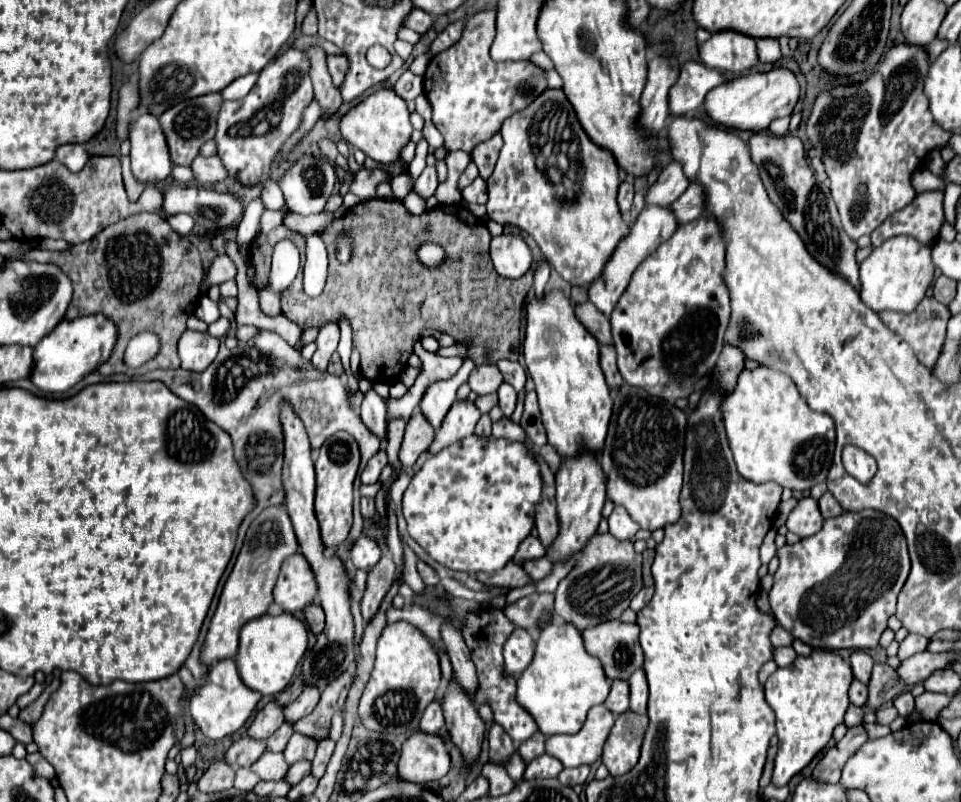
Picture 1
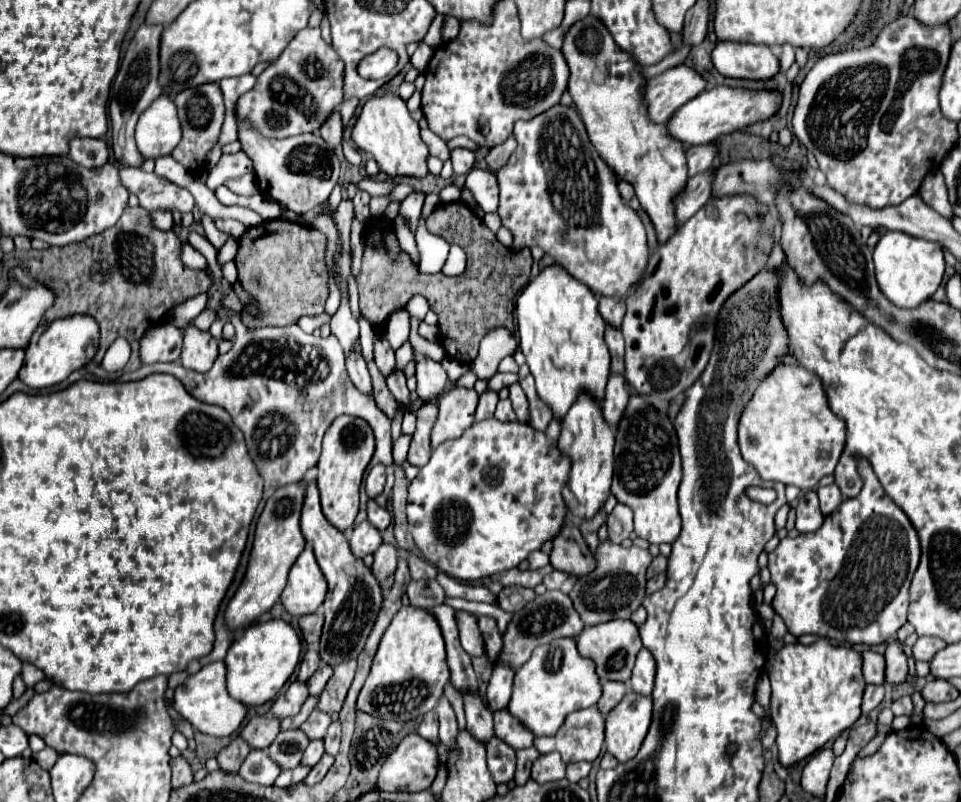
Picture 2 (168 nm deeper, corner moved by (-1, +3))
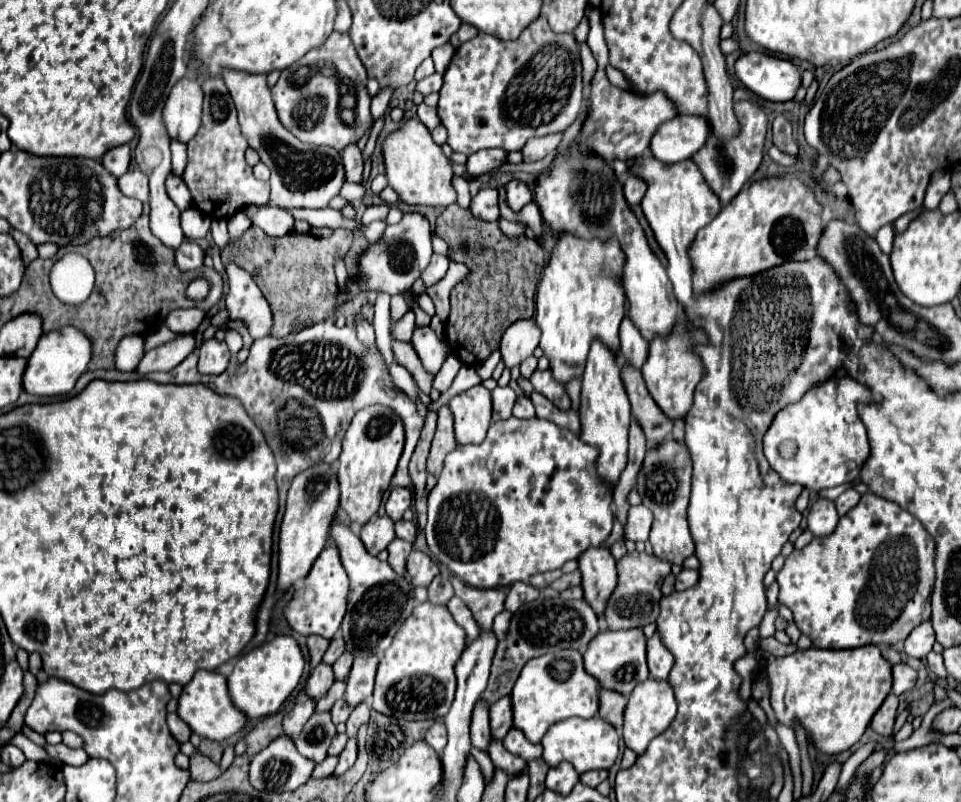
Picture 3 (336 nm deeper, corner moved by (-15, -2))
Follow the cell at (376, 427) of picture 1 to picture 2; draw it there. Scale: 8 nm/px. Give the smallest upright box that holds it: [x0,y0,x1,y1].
[346,340,372,394]

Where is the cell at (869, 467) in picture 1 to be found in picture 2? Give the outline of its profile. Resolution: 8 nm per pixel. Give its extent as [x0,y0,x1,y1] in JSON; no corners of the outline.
[768,460,920,646]

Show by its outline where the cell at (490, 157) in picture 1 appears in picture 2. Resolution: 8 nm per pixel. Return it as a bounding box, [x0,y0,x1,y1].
[486,134,516,170]

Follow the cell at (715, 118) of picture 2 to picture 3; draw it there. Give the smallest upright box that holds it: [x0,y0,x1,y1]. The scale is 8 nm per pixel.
[650,115,712,163]

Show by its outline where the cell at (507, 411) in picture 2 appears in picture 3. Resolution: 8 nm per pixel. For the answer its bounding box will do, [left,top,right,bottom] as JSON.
[514,397,534,419]

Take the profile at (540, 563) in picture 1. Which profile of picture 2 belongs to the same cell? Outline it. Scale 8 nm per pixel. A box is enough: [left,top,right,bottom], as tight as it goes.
[544,570,568,590]

